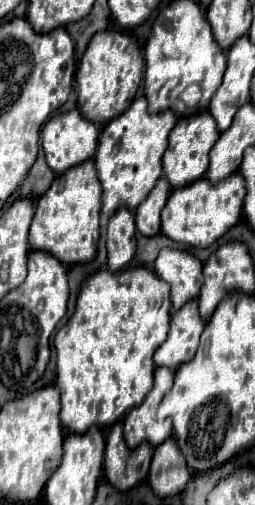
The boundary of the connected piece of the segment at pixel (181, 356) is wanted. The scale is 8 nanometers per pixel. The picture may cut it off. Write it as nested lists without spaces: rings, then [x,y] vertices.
[[[192,300],[178,312],[172,312],[168,340],[154,354],[156,366],[166,366],[174,372],[184,362],[190,362],[198,350],[202,330],[204,320],[198,314],[198,300]]]

